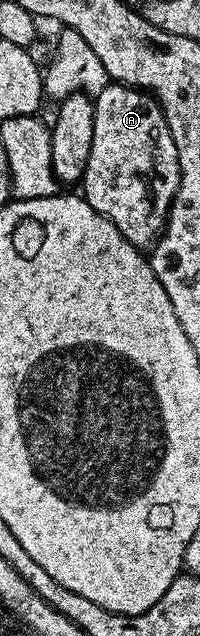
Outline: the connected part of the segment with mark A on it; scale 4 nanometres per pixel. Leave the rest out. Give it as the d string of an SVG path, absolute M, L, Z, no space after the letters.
M110 82L94 97L94 146L86 162L82 195L98 214L114 222L122 238L144 250L155 245L166 227L180 167L165 109L155 95L147 96L136 88Z

